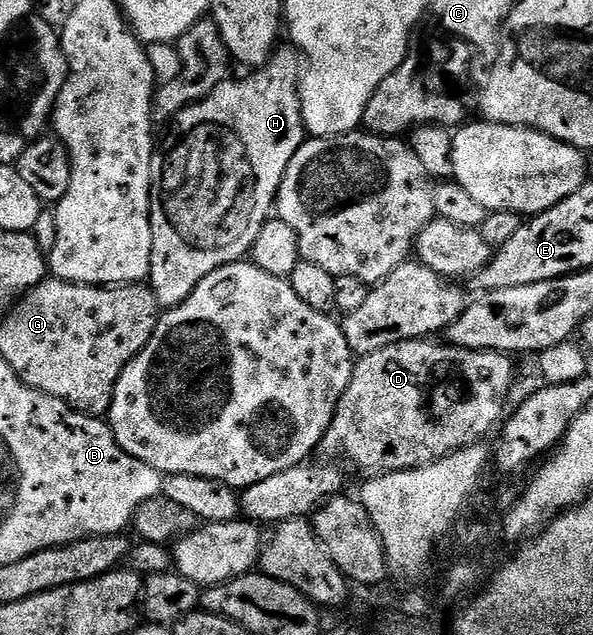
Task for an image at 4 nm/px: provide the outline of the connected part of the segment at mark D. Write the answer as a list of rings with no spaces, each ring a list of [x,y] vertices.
[[[417,340],[414,342],[399,342],[396,346],[378,348],[378,352],[357,357],[352,367],[352,379],[346,384],[346,392],[342,392],[342,400],[338,400],[338,408],[330,420],[330,428],[324,433],[324,439],[320,442],[319,453],[324,453],[328,460],[340,460],[345,458],[356,470],[364,473],[365,479],[377,478],[380,474],[389,474],[399,470],[413,470],[422,468],[431,462],[463,451],[463,446],[472,446],[479,438],[484,438],[492,430],[496,421],[501,421],[500,413],[504,410],[504,397],[512,390],[512,381],[516,378],[516,370],[512,367],[513,359],[506,354],[499,354],[497,350],[467,350],[458,348],[441,340]]]

